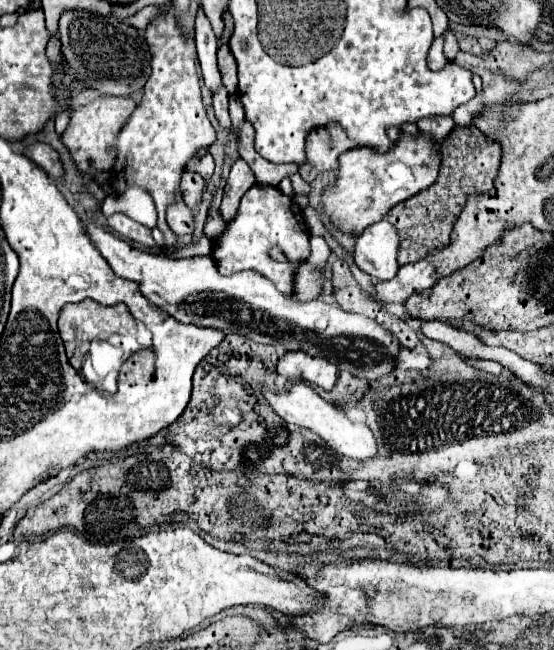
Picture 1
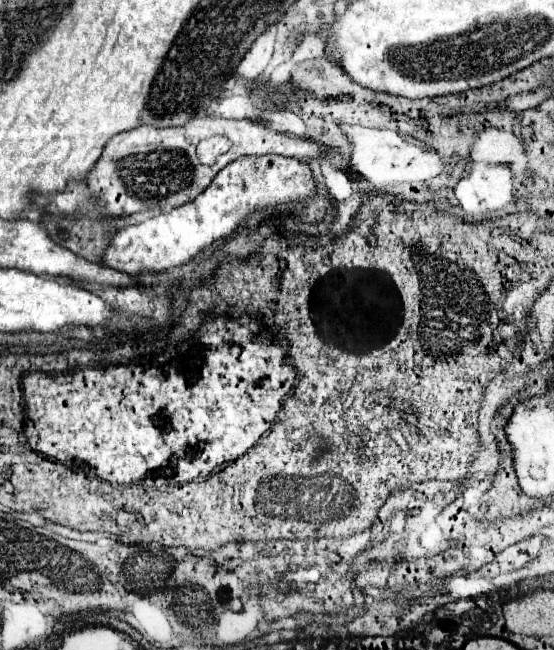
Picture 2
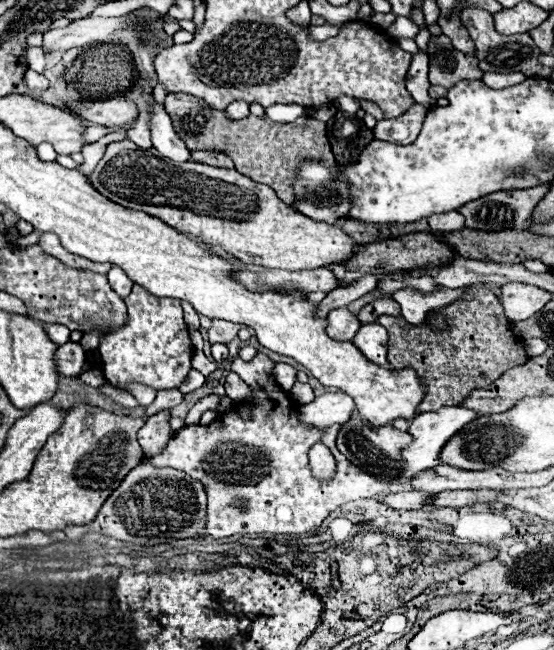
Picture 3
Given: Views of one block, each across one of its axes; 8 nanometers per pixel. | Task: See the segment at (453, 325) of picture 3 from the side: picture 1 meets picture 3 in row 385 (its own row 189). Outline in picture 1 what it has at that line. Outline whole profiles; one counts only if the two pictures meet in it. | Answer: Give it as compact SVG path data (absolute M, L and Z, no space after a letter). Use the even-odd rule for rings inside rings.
M476 126L472 128L454 128L438 146L442 156L440 160L440 174L438 180L418 192L416 196L396 204L386 218L394 222L396 230L400 232L400 252L398 263L400 266L424 260L430 252L446 248L450 244L450 234L454 222L458 220L462 208L470 194L488 192L494 186L494 176L500 168L502 148L496 142L490 142Z

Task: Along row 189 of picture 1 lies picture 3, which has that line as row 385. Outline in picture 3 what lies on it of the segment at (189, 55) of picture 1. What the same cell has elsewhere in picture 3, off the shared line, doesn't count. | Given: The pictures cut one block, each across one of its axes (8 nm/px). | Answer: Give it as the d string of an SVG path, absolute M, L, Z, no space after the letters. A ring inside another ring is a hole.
M134 284L124 302L128 306L128 324L120 330L104 334L98 346L106 382L120 390L126 390L126 386L132 382L154 390L178 388L192 368L190 360L194 352L188 338L188 328L182 320L180 300L156 298L142 286Z

